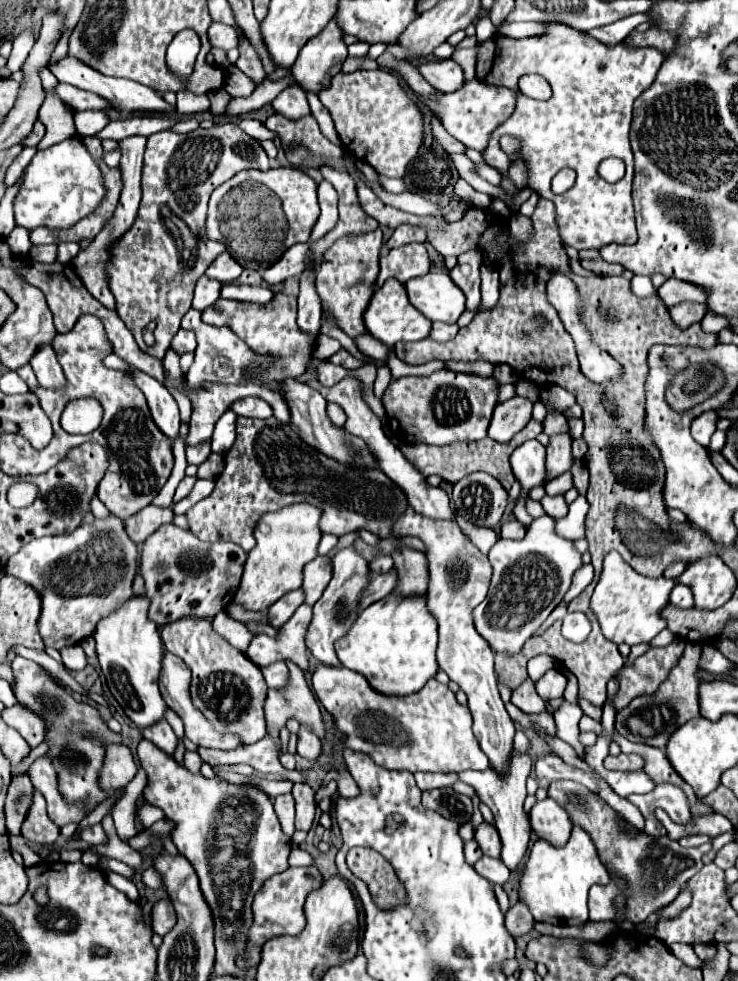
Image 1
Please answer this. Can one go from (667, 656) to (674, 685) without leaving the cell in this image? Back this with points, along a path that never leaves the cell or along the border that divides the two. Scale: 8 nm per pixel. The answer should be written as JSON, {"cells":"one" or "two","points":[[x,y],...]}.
{"cells":"two","points":[[616,712],[624,710],[639,696],[654,694],[659,689],[659,686],[668,678],[669,672],[677,665],[679,658],[683,655],[685,644]]}

